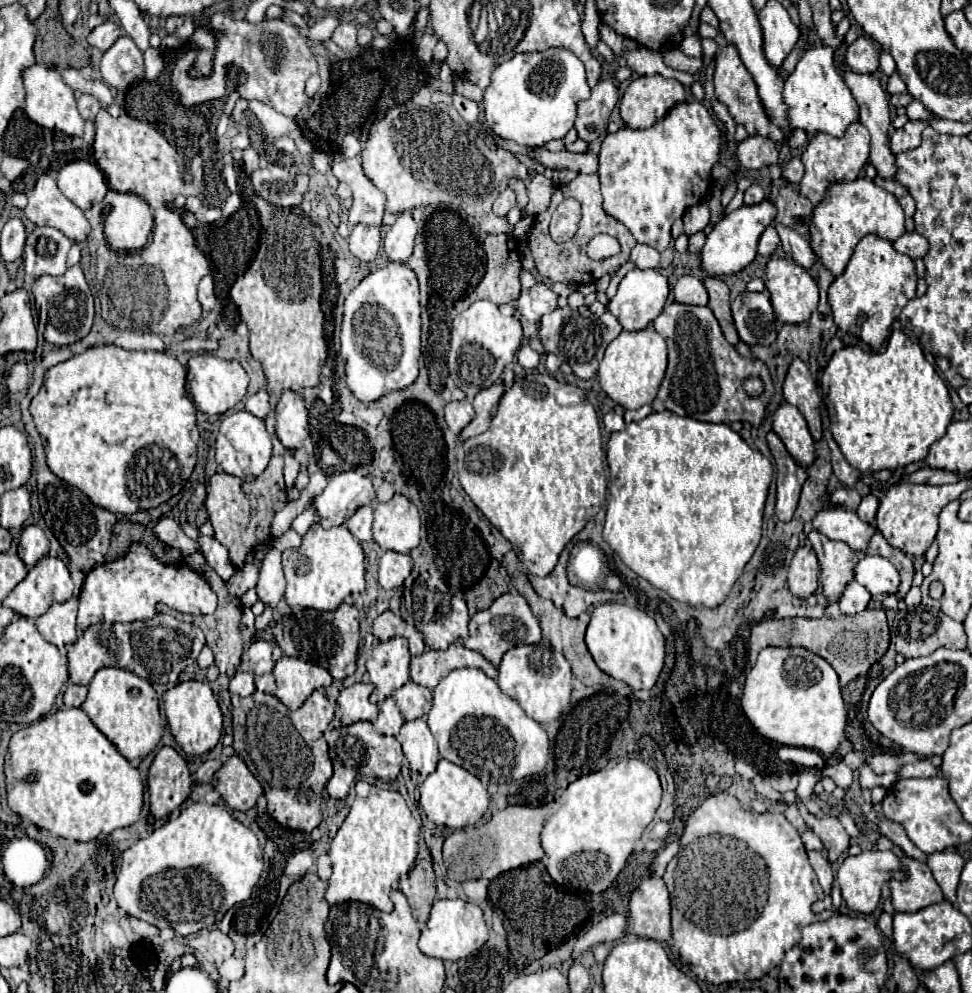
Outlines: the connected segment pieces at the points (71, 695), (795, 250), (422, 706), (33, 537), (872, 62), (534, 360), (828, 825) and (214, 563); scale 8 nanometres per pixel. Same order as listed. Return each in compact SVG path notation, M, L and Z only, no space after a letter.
M69 684L65 690L65 708L73 708L73 706L81 706L87 698L87 686L77 686L77 684Z
M775 224L777 232L779 232L779 238L781 238L781 246L785 250L785 254L789 258L793 258L799 266L805 268L805 272L809 276L813 276L817 280L817 268L815 268L815 252L811 250L811 244L809 240L805 240L801 234L797 234L795 230L787 228L787 226L781 226L781 224Z
M407 682L399 690L395 690L393 700L397 702L405 720L417 720L425 716L433 706L433 694L429 688L419 686L415 682Z
M25 526L19 540L19 556L31 568L49 552L49 540L39 526Z
M859 36L847 48L847 66L857 74L873 74L879 68L879 46L865 36Z
M523 344L517 352L517 362L523 366L523 368L537 368L539 364L539 354L529 346L529 344Z
M803 812L807 826L821 838L821 842L827 846L827 856L831 862L835 862L839 858L839 854L843 854L849 848L849 834L845 832L845 828L841 826L841 822L837 818L831 816L823 816L823 818L815 818L809 812Z
M201 534L201 550L203 550L203 556L205 556L207 564L227 582L231 578L231 574L235 572L235 566L229 560L227 548L221 546L215 538L209 538L209 536Z

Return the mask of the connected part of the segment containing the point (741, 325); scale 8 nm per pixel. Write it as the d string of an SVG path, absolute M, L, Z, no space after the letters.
M745 292L731 304L735 328L739 338L749 344L773 344L777 338L775 314L771 308L769 292Z

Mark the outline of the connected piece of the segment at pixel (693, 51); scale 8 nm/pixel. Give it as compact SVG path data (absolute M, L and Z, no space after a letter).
M687 36L679 48L681 48L681 52L685 56L693 56L693 58L703 56L703 52L701 52L701 38L699 36Z

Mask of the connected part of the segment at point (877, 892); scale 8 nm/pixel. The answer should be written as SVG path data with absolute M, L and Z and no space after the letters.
M869 850L857 856L847 856L837 870L837 882L841 886L843 902L847 904L849 910L861 914L871 914L877 908L881 900L881 884L889 882L891 878L899 878L899 880L905 878L903 862L893 852L881 852L881 850Z

